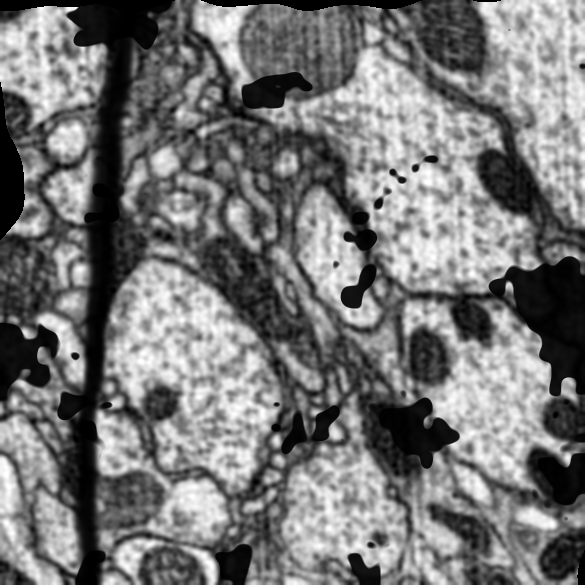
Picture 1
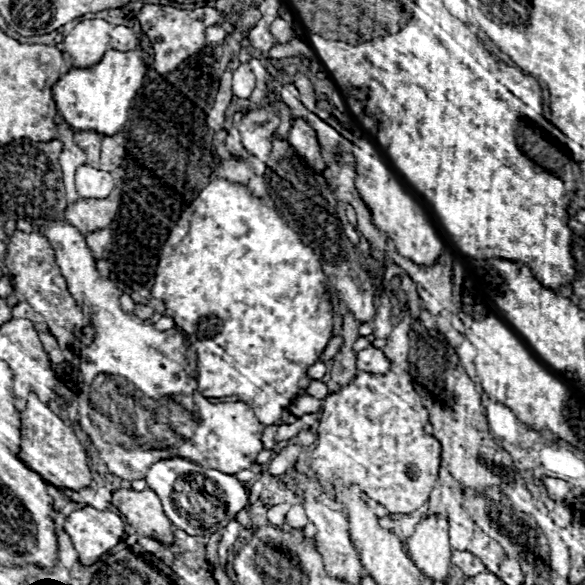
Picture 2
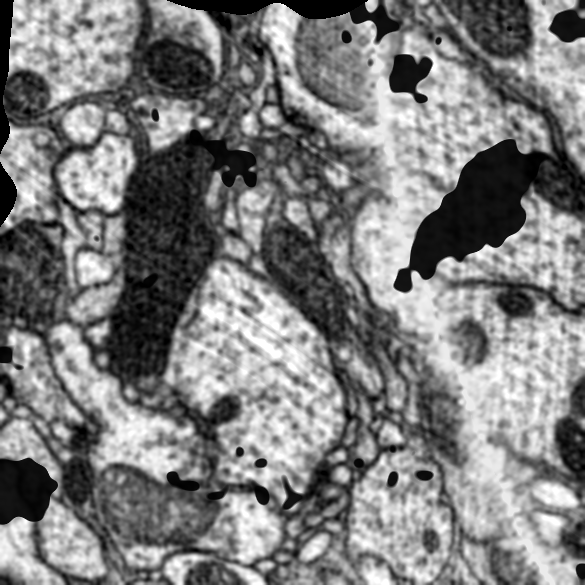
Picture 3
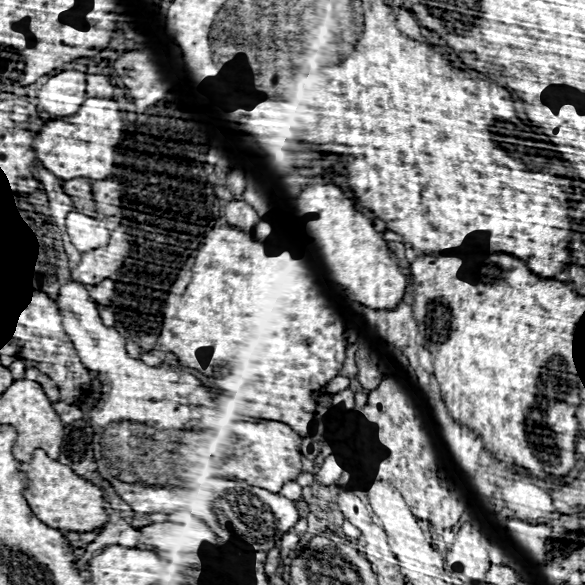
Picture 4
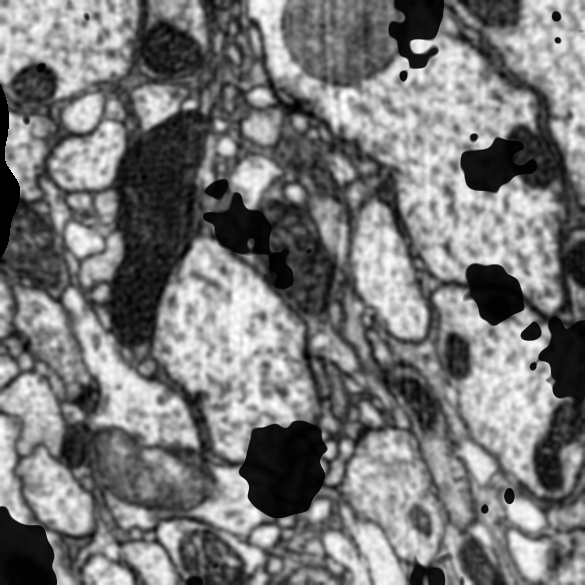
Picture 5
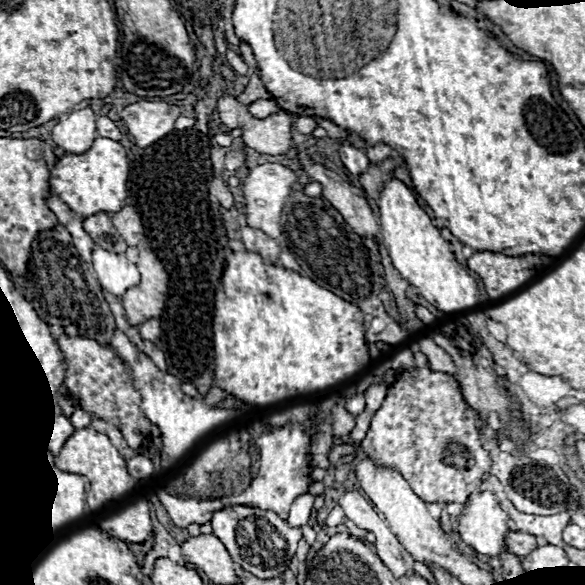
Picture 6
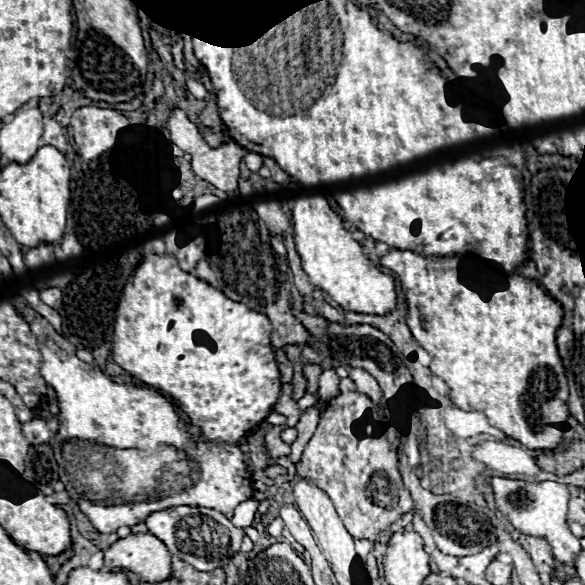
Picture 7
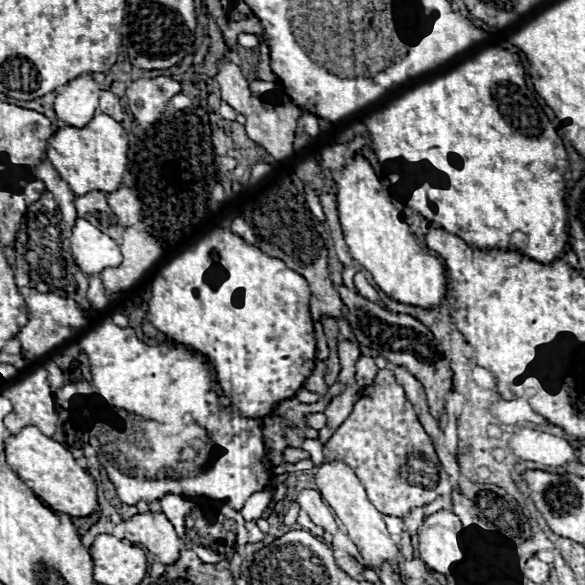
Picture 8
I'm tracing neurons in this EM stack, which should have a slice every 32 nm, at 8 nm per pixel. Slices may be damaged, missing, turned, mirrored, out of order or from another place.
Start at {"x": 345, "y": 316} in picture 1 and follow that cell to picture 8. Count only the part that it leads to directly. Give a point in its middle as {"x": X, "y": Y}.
{"x": 377, "y": 235}

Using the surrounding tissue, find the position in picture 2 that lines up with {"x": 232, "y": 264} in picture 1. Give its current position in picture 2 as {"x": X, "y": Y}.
{"x": 296, "y": 187}

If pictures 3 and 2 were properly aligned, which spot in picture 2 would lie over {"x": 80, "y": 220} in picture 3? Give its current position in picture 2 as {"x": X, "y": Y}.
{"x": 77, "y": 137}

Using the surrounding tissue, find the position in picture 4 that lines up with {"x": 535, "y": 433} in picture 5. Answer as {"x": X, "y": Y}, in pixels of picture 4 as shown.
{"x": 519, "y": 394}

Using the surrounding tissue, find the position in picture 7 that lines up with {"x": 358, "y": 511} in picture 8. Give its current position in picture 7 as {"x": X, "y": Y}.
{"x": 329, "y": 530}

